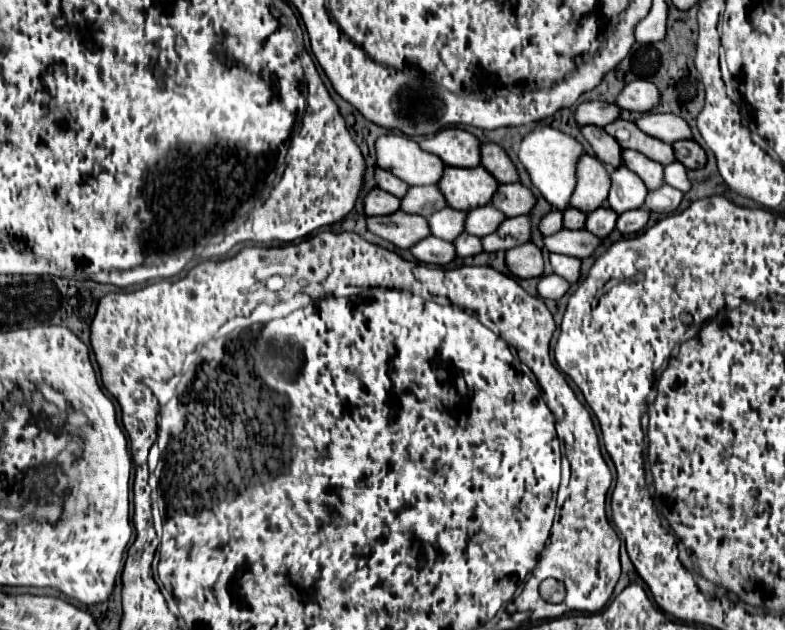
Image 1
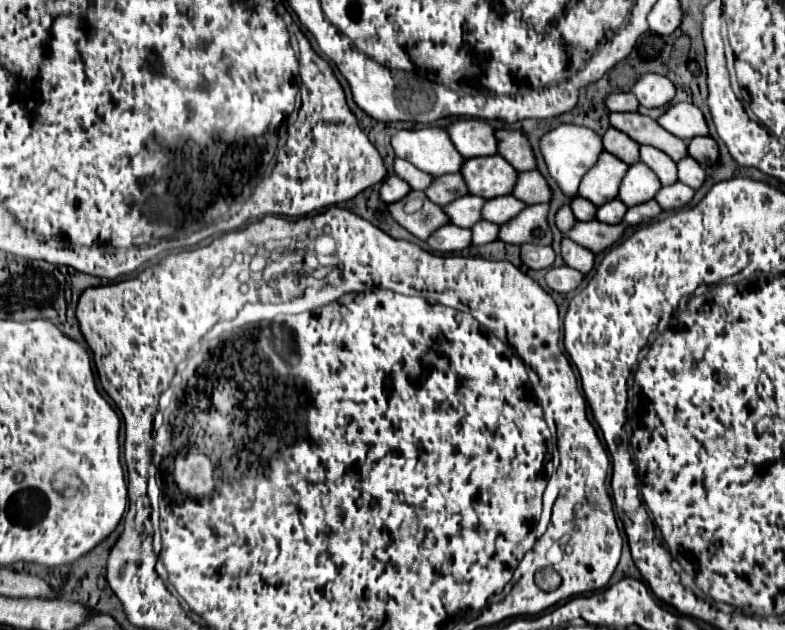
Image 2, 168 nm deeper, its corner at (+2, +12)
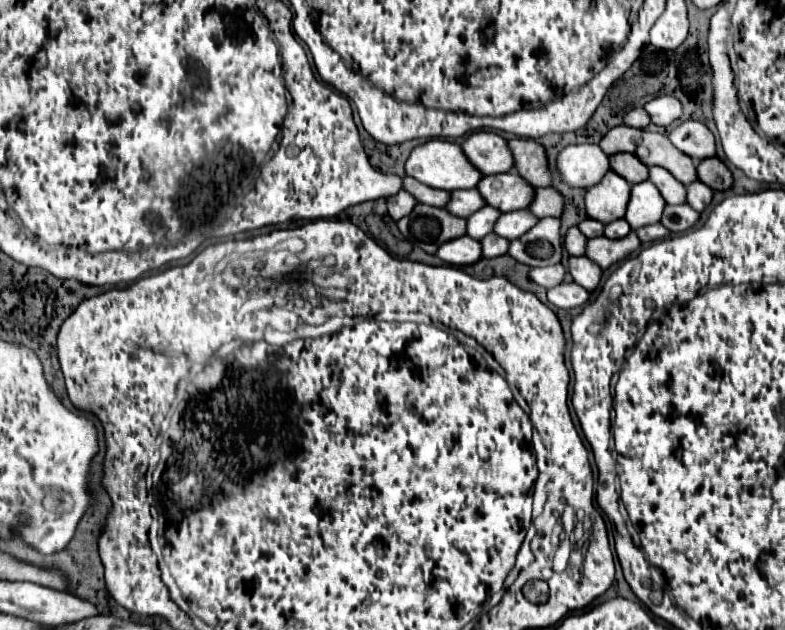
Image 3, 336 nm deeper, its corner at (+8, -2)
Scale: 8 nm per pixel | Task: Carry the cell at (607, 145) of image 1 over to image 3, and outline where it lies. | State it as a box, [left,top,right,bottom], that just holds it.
[611,153,649,183]

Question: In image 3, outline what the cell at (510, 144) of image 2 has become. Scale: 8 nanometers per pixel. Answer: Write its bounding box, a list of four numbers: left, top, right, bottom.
[509,139,551,187]

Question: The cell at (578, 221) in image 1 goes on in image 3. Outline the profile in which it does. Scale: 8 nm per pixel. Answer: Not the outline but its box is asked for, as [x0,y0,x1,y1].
[579,219,605,237]

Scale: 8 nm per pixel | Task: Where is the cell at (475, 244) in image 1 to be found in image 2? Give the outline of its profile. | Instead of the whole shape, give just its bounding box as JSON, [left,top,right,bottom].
[471,221,499,245]

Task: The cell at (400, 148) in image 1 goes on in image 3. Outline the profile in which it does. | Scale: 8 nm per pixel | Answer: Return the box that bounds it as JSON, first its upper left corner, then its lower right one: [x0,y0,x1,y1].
[405,139,481,191]

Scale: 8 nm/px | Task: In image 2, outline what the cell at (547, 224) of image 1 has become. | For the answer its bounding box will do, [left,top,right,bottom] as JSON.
[555,205,575,233]

